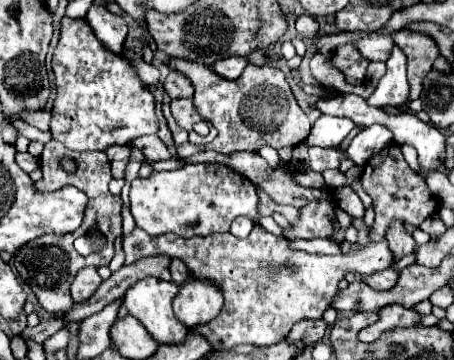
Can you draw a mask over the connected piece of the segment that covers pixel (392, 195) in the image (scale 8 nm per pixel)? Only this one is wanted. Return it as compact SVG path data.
M392 142L390 146L386 146L386 150L380 150L380 152L390 152L388 156L384 154L374 154L370 158L370 162L366 162L362 174L360 174L360 182L362 182L362 188L366 190L366 194L374 200L374 212L376 212L376 220L370 228L370 234L368 238L378 242L384 238L386 234L386 228L388 224L394 220L394 218L400 218L404 220L406 224L414 224L414 226L420 226L426 218L430 218L432 214L436 214L438 210L438 200L430 194L424 178L420 174L416 174L402 156L396 156L394 152L400 152L400 146L396 142Z

